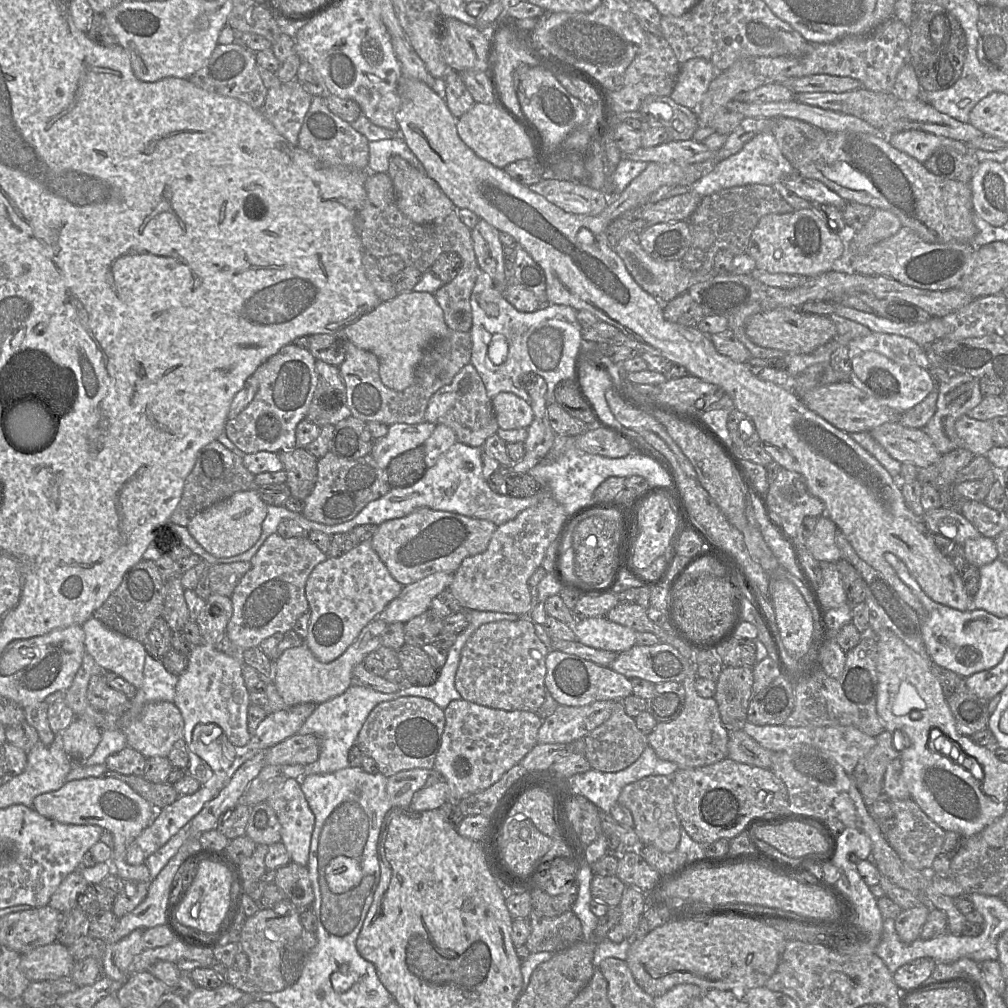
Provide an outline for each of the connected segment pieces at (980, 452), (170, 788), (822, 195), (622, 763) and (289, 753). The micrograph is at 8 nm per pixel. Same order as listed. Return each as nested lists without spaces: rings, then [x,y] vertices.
[[[964,415],[956,421],[955,430],[963,442],[963,448],[974,456],[986,456],[987,452],[995,446],[991,422],[988,420],[980,421]]]
[[[107,771],[104,776],[116,778],[128,784],[147,800],[155,810],[161,810],[171,805],[179,797],[174,786],[168,783],[153,783],[142,776],[123,775],[115,771]]]
[[[795,172],[781,182],[788,190],[811,204],[827,204],[838,208],[845,207],[846,201],[822,182],[807,178]]]
[[[622,701],[616,702],[611,716],[584,737],[585,756],[592,769],[601,772],[618,772],[634,763],[649,745],[648,737],[636,725],[635,719],[627,715]]]
[[[295,734],[267,749],[266,765],[308,765],[319,758],[319,739],[312,734]]]

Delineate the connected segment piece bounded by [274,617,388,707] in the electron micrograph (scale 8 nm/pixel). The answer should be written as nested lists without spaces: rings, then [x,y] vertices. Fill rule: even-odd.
[[[375,618],[362,629],[346,651],[330,663],[317,660],[305,644],[285,650],[274,662],[274,683],[279,695],[289,707],[292,707],[303,703],[321,704],[343,694],[351,685],[354,667],[363,663],[365,657],[381,645],[382,635],[387,626],[384,620]]]

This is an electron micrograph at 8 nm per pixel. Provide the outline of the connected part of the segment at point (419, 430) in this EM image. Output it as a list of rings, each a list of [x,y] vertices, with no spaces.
[[[426,421],[420,424],[389,425],[388,433],[383,438],[376,439],[370,454],[377,465],[386,470],[392,458],[424,444],[435,428],[435,424]]]

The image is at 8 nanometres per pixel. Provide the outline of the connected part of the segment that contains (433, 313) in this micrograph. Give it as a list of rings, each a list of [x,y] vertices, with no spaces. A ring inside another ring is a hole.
[[[416,291],[400,293],[392,300],[381,302],[374,310],[344,328],[350,343],[378,357],[381,381],[395,391],[403,391],[412,384],[425,348],[450,331],[434,294]]]

